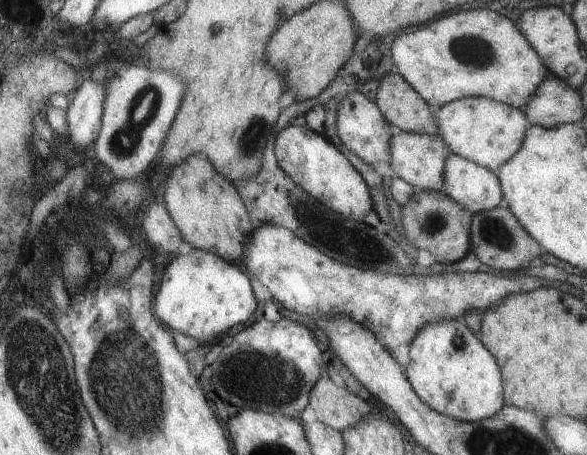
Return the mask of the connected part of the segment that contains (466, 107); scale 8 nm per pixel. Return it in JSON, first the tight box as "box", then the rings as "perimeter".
{"box":[430,97,531,172],"perimeter":[[[464,97],[439,107],[430,107],[438,135],[452,155],[496,172],[521,147],[531,122],[521,109],[484,97]]]}

